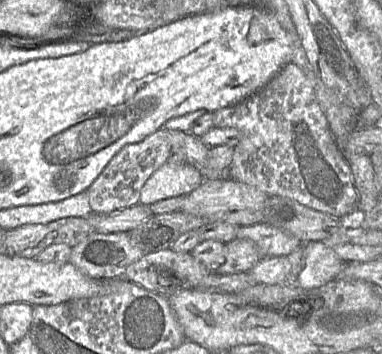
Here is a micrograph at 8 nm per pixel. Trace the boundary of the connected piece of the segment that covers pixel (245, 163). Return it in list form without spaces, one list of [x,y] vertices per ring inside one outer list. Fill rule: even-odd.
[[[294,62],[286,64],[263,88],[232,106],[212,112],[215,128],[236,128],[241,139],[234,146],[231,179],[254,186],[269,195],[292,198],[312,209],[343,218],[358,208],[358,192],[352,169],[337,146],[318,103],[313,85]]]

